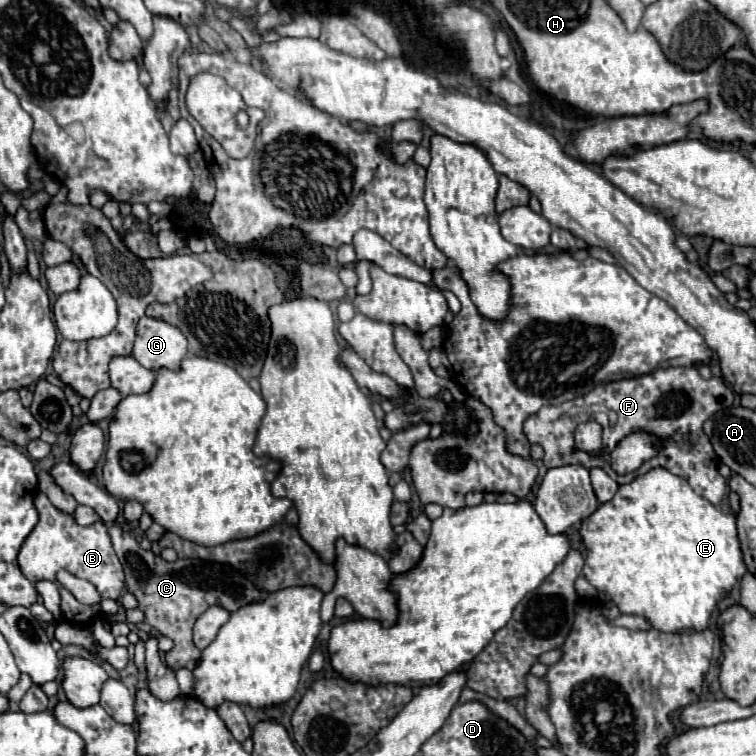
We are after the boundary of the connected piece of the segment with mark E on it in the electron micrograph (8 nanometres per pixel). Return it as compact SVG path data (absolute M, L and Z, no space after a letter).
M656 467L630 483L620 485L612 501L598 505L580 525L586 545L584 575L596 587L602 601L612 601L626 615L644 615L652 627L664 633L682 629L704 631L710 613L726 591L746 573L742 551L736 535L736 517L718 511L710 501L696 495L692 487L670 471Z

